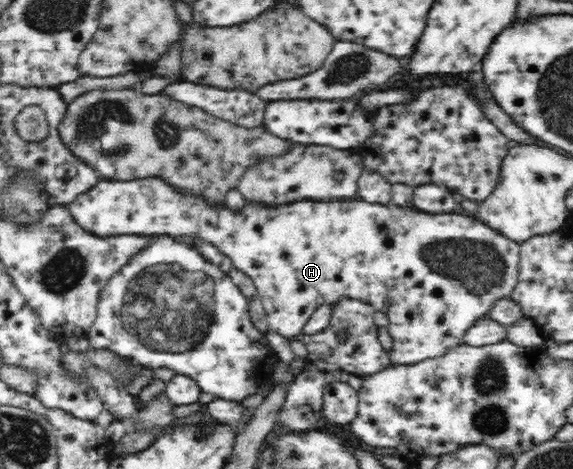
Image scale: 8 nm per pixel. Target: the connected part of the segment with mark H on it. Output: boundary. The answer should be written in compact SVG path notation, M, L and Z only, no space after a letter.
M145 178L137 180L116 180L98 181L87 192L77 194L71 202L67 202L64 208L70 216L70 220L78 228L93 234L95 236L113 236L123 233L153 233L154 235L171 235L177 233L193 234L203 237L203 239L215 243L221 251L231 257L232 265L245 271L247 275L253 278L256 290L259 293L263 306L267 313L268 325L273 329L281 332L288 339L301 336L302 326L309 318L309 315L320 304L333 304L340 296L347 295L353 298L361 299L370 305L376 311L383 311L388 314L389 324L388 331L394 337L393 350L390 351L391 359L397 363L414 363L428 358L437 358L443 356L446 352L464 343L465 334L470 328L476 326L479 320L487 319L491 308L499 300L511 297L517 284L519 284L520 256L519 245L516 240L511 240L508 236L503 236L499 230L491 228L487 223L480 221L475 215L469 215L465 212L453 211L450 213L427 213L415 212L413 208L397 208L397 206L383 206L383 204L367 204L361 200L335 200L335 201L298 201L281 207L261 207L261 205L249 205L243 212L235 213L229 209L211 209L201 199L192 197L183 197L173 192L173 189L162 180L157 178Z

